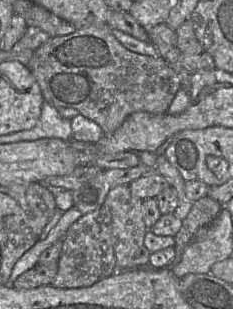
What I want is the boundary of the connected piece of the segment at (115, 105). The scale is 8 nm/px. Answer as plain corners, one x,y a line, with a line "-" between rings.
108,25
77,28
65,36
51,37
34,51
28,68
38,82
44,101
55,108
73,108
96,122
104,135
114,133
135,112
167,113
172,100
181,88
181,78
162,57
154,58
132,52
112,34

